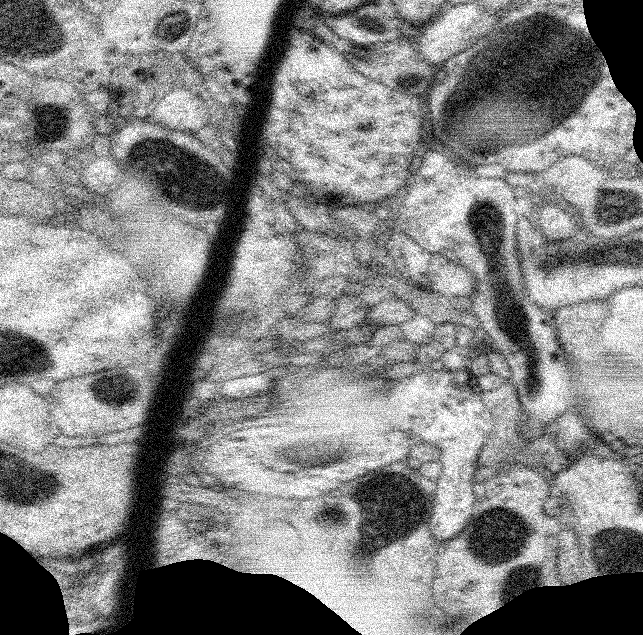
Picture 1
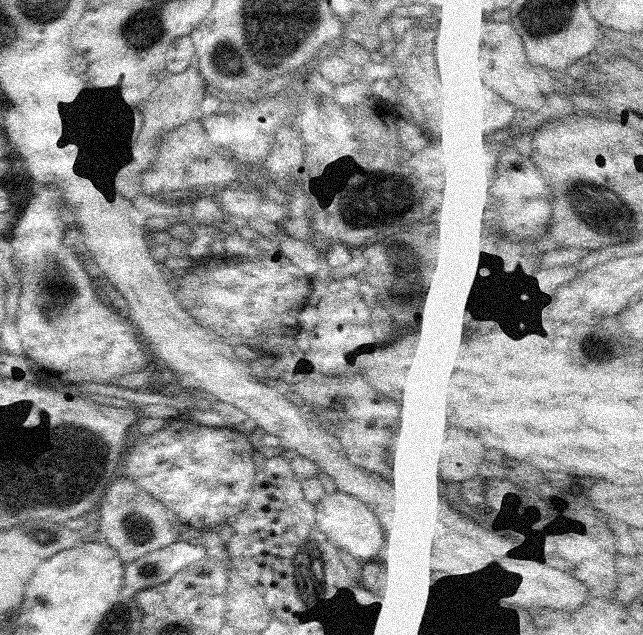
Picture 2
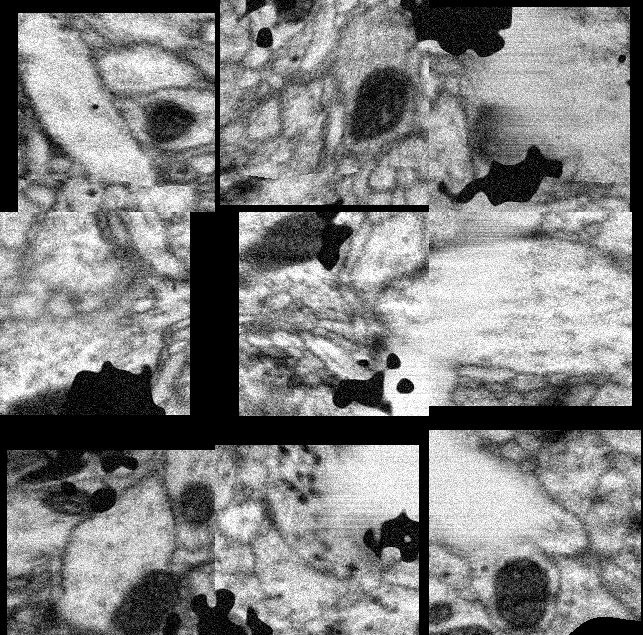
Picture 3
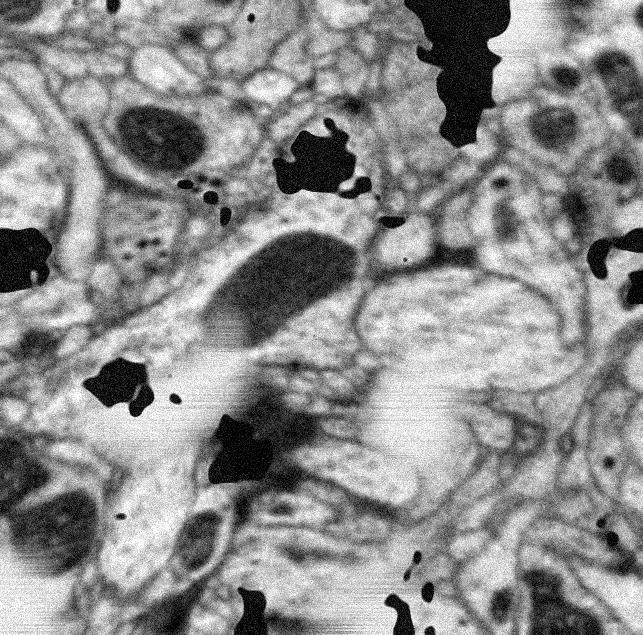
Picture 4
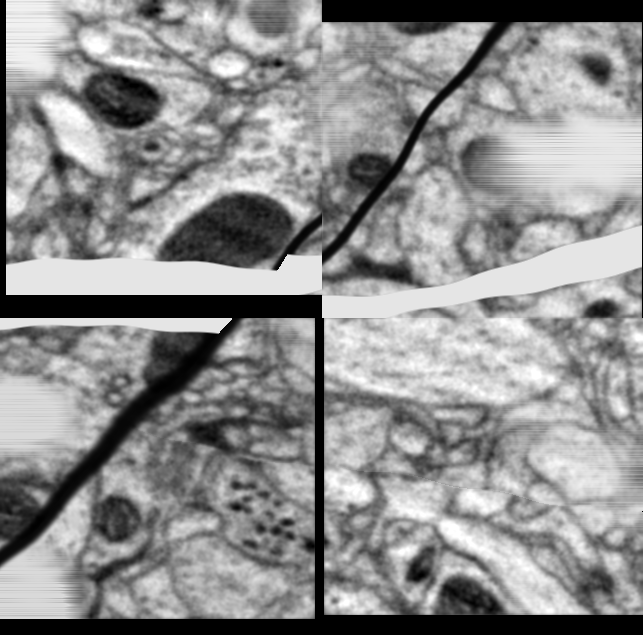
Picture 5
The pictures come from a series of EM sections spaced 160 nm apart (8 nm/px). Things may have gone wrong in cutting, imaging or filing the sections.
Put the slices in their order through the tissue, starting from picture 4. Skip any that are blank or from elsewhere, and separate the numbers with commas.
4, 5, 3, 2, 1

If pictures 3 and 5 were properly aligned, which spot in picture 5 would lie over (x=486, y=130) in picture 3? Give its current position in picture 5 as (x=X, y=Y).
(x=475, y=169)

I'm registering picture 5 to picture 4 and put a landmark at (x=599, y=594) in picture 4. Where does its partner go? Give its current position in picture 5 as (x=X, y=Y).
(x=514, y=584)

